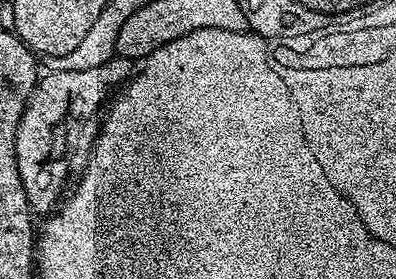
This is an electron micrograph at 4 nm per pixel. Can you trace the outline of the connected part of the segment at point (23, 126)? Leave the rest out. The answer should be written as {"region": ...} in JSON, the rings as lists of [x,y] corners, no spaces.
{"region":[[[113,57],[94,69],[52,69],[45,79],[43,76],[37,82],[16,134],[18,177],[22,177],[22,189],[26,189],[28,203],[37,216],[43,217],[48,212],[76,155],[86,149],[95,131],[96,107],[110,99],[116,86],[119,88],[133,78],[132,67],[133,60]]]}

